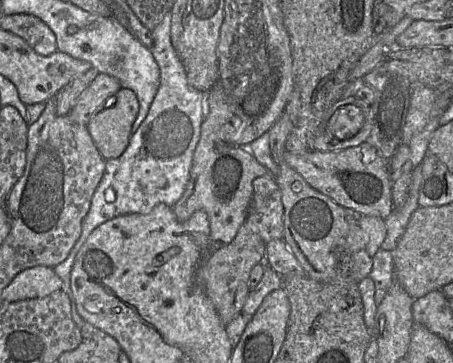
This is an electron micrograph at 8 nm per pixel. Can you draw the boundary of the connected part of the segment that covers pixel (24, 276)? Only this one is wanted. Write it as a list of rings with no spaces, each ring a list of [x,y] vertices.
[[[35,266],[18,273],[3,290],[4,303],[43,298],[62,288],[62,280],[47,266]]]

